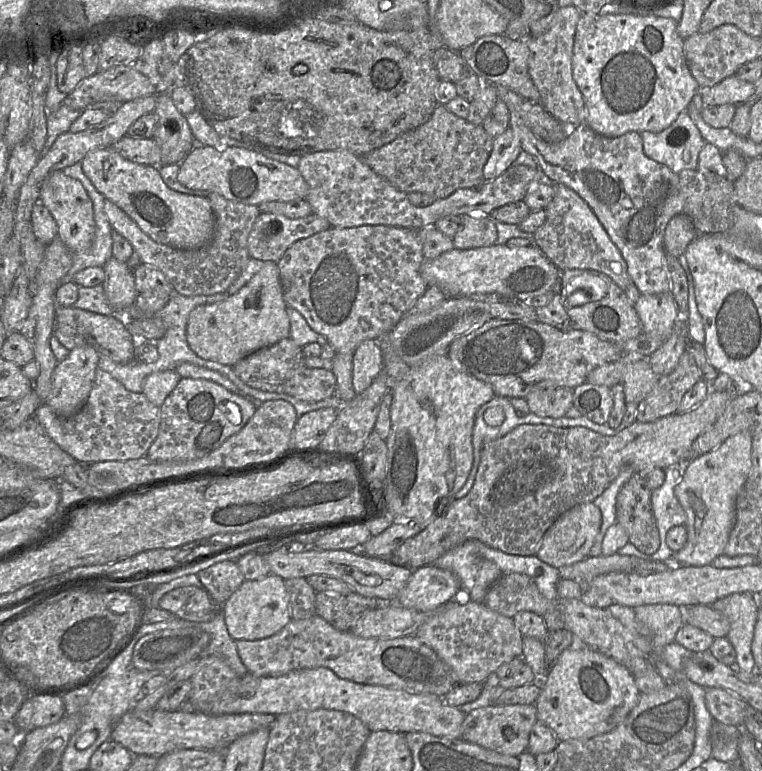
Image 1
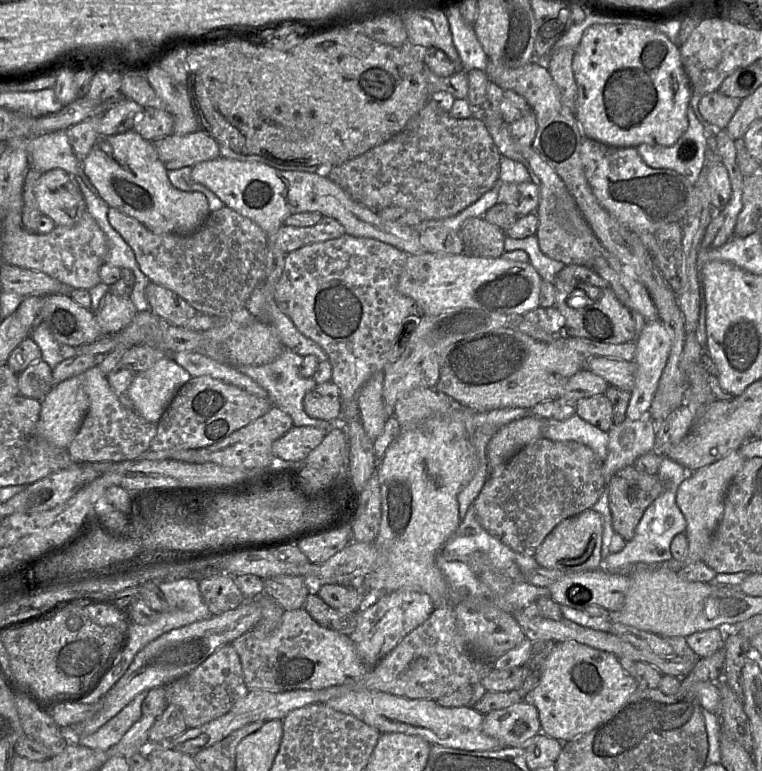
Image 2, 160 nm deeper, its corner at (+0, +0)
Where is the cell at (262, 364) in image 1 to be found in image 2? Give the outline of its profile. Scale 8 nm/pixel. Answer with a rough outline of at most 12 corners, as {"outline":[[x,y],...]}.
{"outline":[[332,380],[304,396],[312,418],[338,423],[342,418],[339,387]]}

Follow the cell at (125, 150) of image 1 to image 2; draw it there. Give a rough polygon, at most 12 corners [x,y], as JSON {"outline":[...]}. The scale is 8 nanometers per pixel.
{"outline":[[201,129],[153,141],[168,170],[221,156],[217,140]]}

